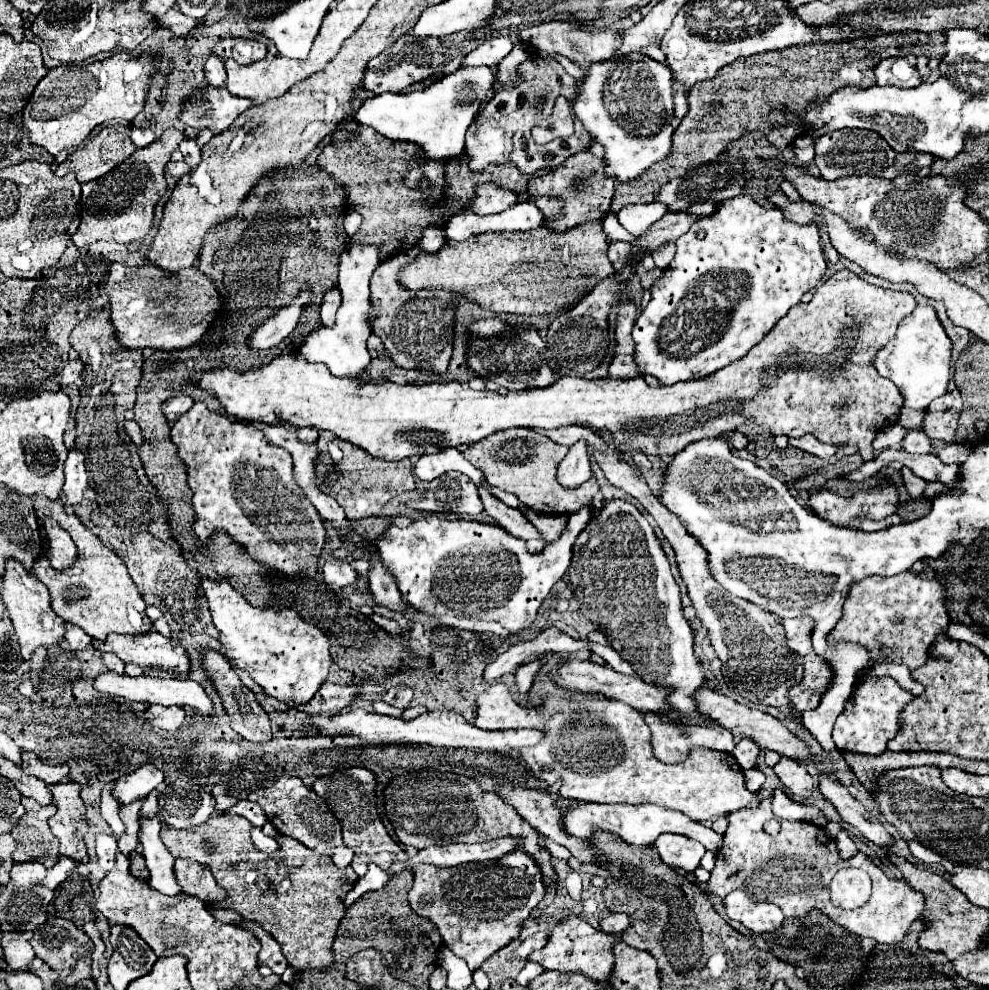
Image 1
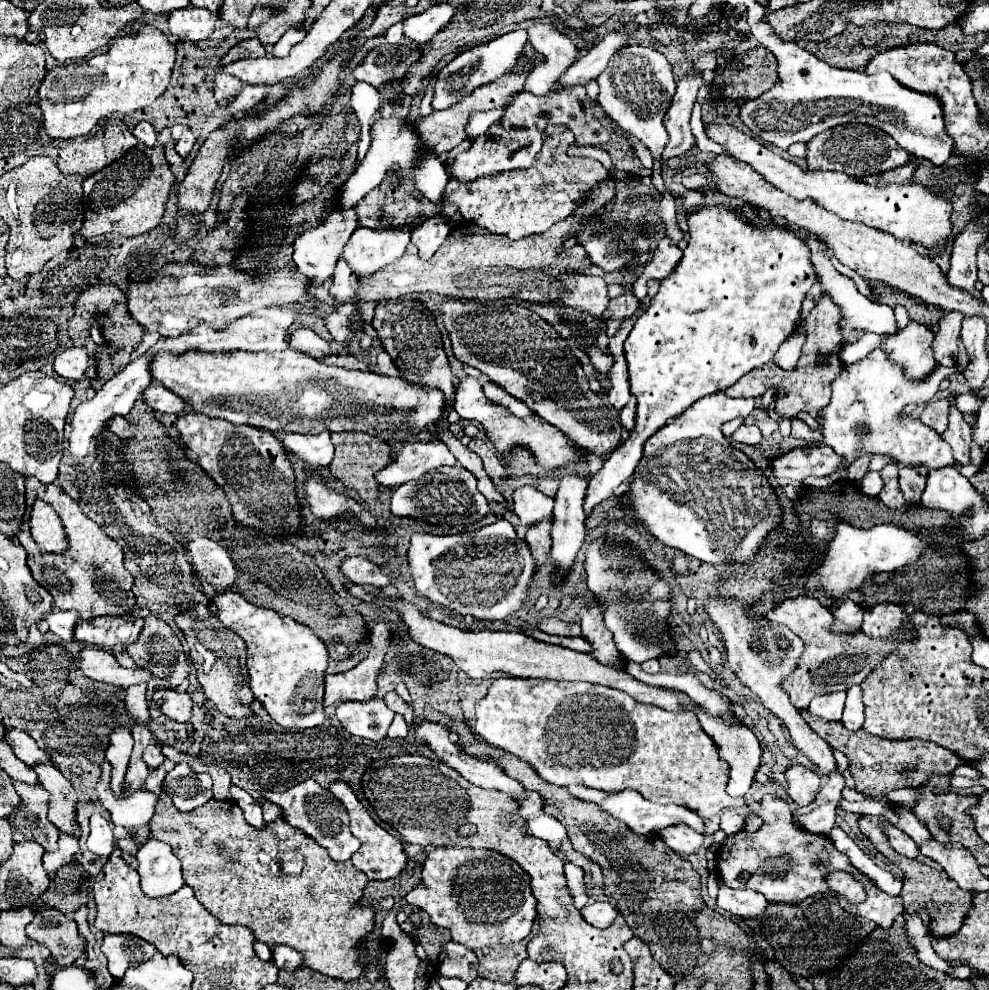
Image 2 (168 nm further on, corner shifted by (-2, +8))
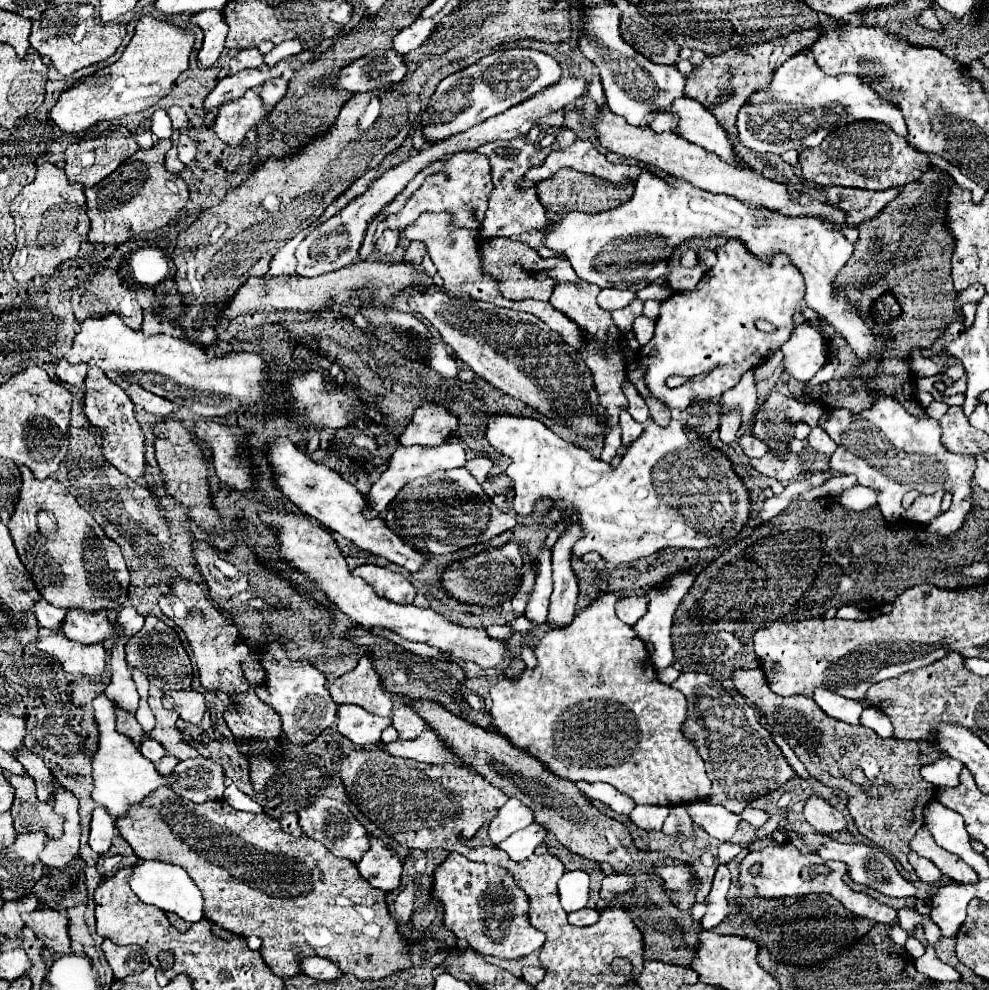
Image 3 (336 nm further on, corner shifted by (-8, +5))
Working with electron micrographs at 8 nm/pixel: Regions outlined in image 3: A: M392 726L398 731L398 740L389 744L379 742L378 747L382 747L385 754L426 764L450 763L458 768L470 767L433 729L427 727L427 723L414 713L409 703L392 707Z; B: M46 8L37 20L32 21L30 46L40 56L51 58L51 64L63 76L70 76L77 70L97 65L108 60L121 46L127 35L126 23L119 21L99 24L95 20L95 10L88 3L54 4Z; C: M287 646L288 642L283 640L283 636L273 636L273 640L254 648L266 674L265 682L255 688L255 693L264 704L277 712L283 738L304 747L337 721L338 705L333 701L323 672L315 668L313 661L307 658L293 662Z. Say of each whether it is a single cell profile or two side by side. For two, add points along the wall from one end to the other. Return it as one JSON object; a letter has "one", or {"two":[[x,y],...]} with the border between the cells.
{"A":{"two":[[427,727],[415,738],[398,739]]},"B":"one","C":"one"}

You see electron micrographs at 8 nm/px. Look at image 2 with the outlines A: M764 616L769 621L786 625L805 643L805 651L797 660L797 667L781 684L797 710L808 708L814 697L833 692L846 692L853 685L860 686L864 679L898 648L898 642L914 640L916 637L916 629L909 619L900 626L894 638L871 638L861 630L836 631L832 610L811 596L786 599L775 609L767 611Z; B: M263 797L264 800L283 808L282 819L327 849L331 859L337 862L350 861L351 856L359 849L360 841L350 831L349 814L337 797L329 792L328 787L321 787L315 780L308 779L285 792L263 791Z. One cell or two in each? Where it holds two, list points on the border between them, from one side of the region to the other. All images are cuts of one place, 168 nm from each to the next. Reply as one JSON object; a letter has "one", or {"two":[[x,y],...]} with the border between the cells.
{"A":"one","B":"one"}

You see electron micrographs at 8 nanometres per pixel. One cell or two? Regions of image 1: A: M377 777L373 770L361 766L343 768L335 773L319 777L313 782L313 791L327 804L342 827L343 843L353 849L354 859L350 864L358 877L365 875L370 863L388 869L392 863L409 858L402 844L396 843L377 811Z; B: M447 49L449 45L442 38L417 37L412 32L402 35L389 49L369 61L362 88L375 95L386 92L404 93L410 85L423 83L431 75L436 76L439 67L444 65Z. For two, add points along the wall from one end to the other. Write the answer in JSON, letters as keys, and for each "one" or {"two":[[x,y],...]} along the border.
{"A":"one","B":"one"}

